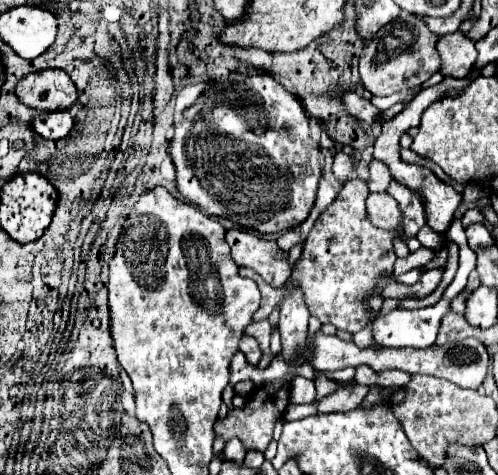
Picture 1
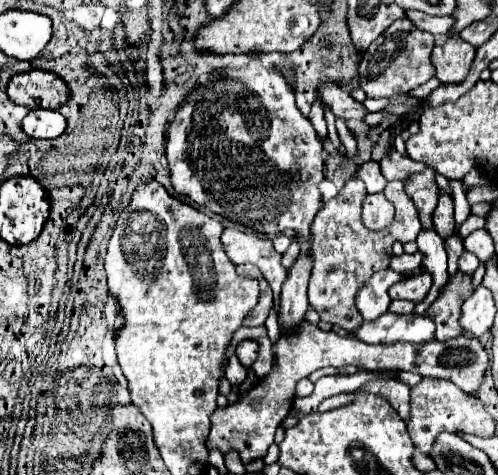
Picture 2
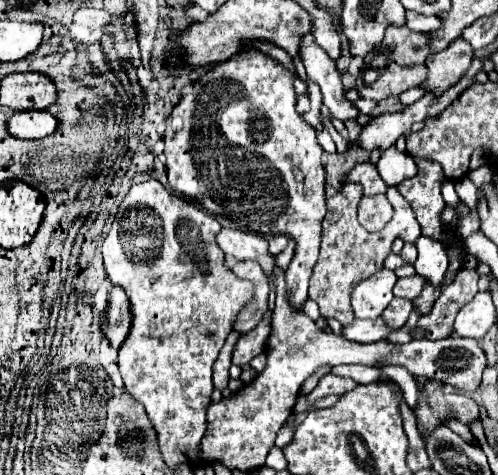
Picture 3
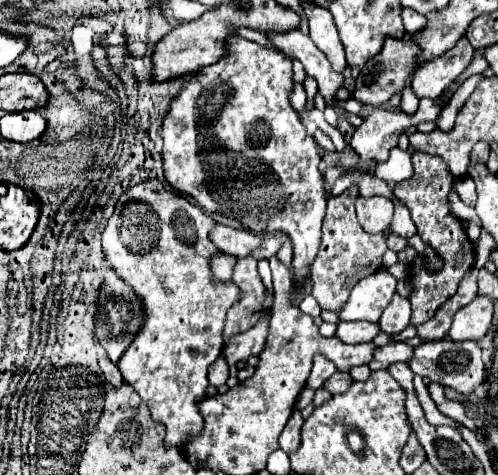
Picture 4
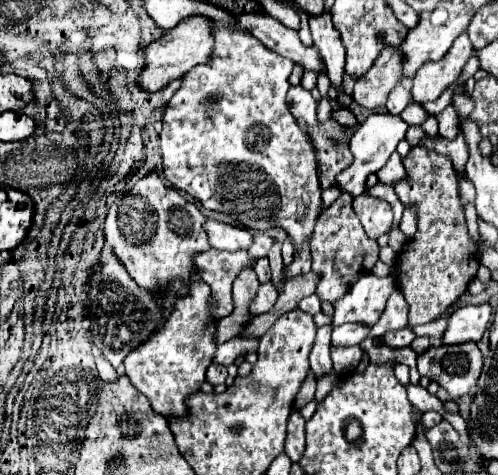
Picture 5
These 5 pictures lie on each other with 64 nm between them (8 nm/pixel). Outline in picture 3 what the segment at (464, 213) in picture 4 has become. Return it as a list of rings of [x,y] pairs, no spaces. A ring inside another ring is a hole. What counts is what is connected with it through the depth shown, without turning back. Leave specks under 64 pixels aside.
[[[452,180],[444,182],[441,192],[445,203],[455,210],[459,203],[459,197],[455,191],[454,182]]]

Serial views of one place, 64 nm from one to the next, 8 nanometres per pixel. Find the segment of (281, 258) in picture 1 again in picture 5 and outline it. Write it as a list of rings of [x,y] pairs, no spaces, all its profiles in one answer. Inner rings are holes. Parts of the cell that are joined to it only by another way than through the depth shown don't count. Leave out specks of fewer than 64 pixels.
[[[206,220],[204,230],[210,238],[210,246],[216,250],[236,252],[236,250],[246,250],[252,244],[252,236],[248,230],[242,230],[224,222]]]

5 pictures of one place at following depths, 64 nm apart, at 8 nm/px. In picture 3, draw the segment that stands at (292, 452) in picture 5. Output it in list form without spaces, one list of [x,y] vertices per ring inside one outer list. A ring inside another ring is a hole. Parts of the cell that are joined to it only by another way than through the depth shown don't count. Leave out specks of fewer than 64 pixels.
[[[288,424],[282,426],[280,432],[278,432],[278,438],[276,438],[276,446],[278,446],[278,448],[288,446],[288,444],[292,442],[292,438],[294,438],[294,430],[296,430],[294,426],[288,426]]]

